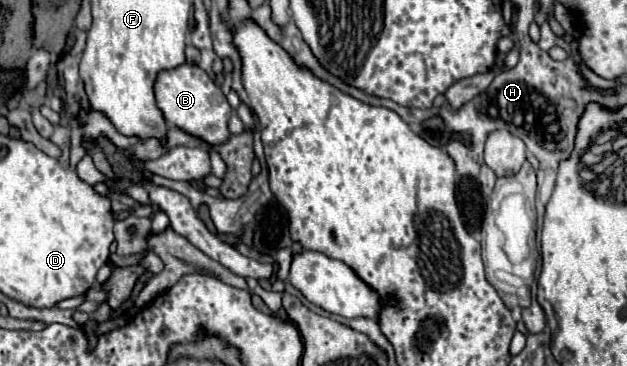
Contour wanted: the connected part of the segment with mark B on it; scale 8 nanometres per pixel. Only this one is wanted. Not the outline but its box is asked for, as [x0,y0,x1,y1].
[155,64,235,146]

